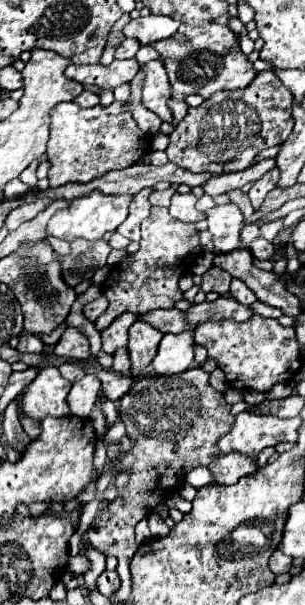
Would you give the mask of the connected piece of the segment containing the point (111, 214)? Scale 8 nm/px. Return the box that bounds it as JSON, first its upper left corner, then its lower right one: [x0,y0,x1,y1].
[47,190,133,242]

